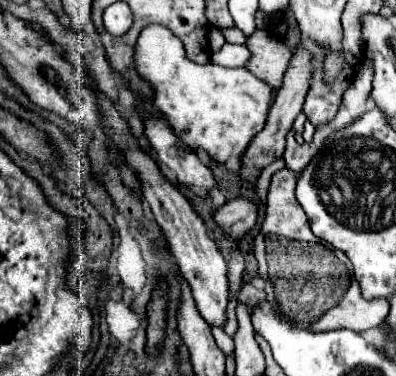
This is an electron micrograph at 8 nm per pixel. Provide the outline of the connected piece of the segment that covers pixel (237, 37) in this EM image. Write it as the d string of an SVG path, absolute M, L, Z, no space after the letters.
M233 27L233 29L221 29L221 33L223 33L223 37L225 37L227 43L241 43L241 45L245 45L245 35L243 35L241 29L237 29L237 27Z

